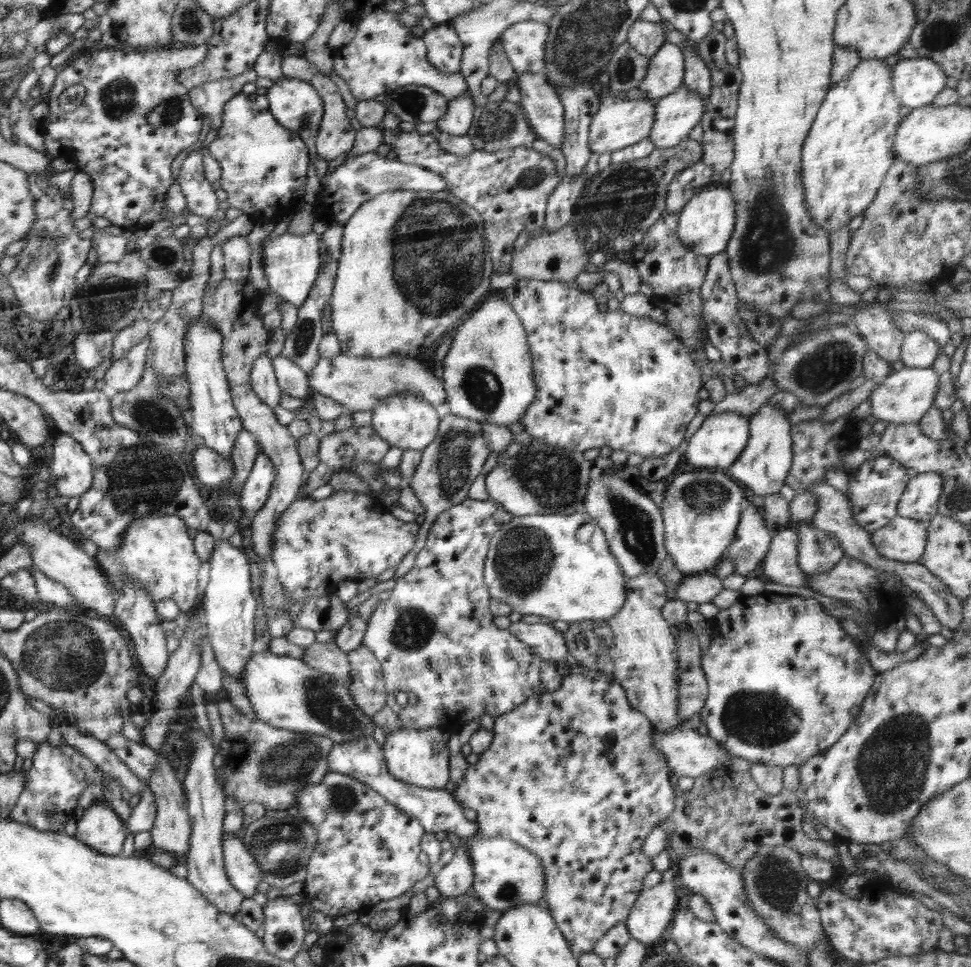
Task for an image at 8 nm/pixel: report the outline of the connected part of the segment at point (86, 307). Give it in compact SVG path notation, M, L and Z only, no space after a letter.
M132 248L118 262L99 263L92 266L87 280L79 286L78 301L80 318L83 322L84 333L95 333L103 330L117 332L125 329L134 322L144 308L146 294L146 272L149 270L141 254Z

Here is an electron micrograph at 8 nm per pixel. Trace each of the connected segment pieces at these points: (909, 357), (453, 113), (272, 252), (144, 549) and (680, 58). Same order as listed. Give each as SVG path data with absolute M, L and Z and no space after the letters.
M910 331L902 342L900 360L906 367L926 368L932 366L940 353L940 345L926 332Z
M466 89L464 93L460 94L460 97L449 102L446 114L442 119L435 121L436 128L448 134L466 135L471 127L477 105L472 99L472 93Z
M314 231L302 235L294 235L284 232L282 236L270 238L262 246L262 259L264 259L264 275L270 290L281 296L287 303L296 308L308 298L308 294L314 286L314 280L318 276L323 256L320 250L320 236Z
M142 516L138 518L125 534L125 541L116 552L99 550L94 561L105 571L106 577L114 586L114 594L122 596L122 585L126 577L134 577L136 583L142 583L146 593L156 602L171 598L182 612L187 613L196 606L198 600L198 574L202 561L194 551L193 538L179 516Z
M666 42L651 57L646 76L640 82L639 89L654 100L672 94L684 85L684 62L683 50Z

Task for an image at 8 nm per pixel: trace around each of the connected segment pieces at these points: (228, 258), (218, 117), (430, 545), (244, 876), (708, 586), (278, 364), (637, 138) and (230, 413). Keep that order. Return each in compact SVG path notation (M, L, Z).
M246 236L229 237L222 244L225 278L238 282L249 275L251 246Z
M254 69L236 76L236 78L224 78L207 82L188 92L191 105L208 116L210 124L216 132L222 126L222 112L228 100L232 100L236 94L242 93L242 86L246 82L255 82L258 78Z
M467 498L460 504L451 506L448 510L442 511L436 516L436 521L432 524L432 528L428 532L426 538L426 545L418 552L414 560L413 568L404 576L396 580L396 584L390 592L390 596L383 601L379 601L374 612L372 612L367 628L363 636L362 645L366 646L372 651L376 657L377 662L381 665L383 680L385 681L385 689L388 695L396 695L398 692L414 692L417 696L417 702L414 705L408 703L404 707L396 707L398 718L402 722L402 730L416 730L424 727L442 727L456 733L459 728L462 728L465 723L471 720L478 720L484 713L490 714L493 717L510 712L510 710L522 705L528 698L535 698L544 691L556 690L563 681L563 675L558 672L557 666L553 666L551 662L539 657L532 651L530 645L520 641L508 629L501 629L494 626L493 616L490 612L490 595L486 588L483 579L483 568L487 557L488 546L490 540L496 535L500 528L511 522L514 518L512 513L509 513L496 501L492 499L487 500L473 500Z
M237 834L222 836L222 852L225 874L232 884L244 897L253 897L258 891L258 885L264 879L254 856L246 850L246 846Z
M712 571L685 575L676 586L676 599L699 605L710 602L712 598L718 596L724 589L722 581Z
M282 354L274 356L272 366L277 378L277 386L283 395L289 395L304 400L312 394L308 384L307 371L302 370Z
M599 90L598 112L592 117L589 126L590 150L599 155L620 150L624 146L630 146L635 142L640 142L644 138L649 138L653 127L655 116L655 103L653 100L621 100L620 95Z
M202 316L192 326L188 326L188 334L184 338L185 374L190 386L190 403L192 423L191 434L204 439L204 446L219 453L224 459L231 461L234 443L243 430L241 419L233 406L229 384L222 366L223 338L218 330L214 330L208 320Z

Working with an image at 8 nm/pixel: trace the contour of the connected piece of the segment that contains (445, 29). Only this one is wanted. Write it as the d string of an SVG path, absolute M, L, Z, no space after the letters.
M436 23L421 37L427 47L427 60L440 72L457 76L463 58L463 45L454 28L447 23Z

